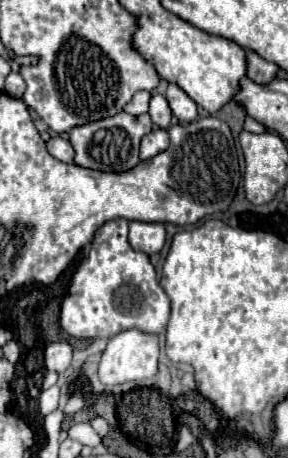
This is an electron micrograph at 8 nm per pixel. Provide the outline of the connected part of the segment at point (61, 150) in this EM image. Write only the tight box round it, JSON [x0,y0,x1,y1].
[47,134,73,164]

